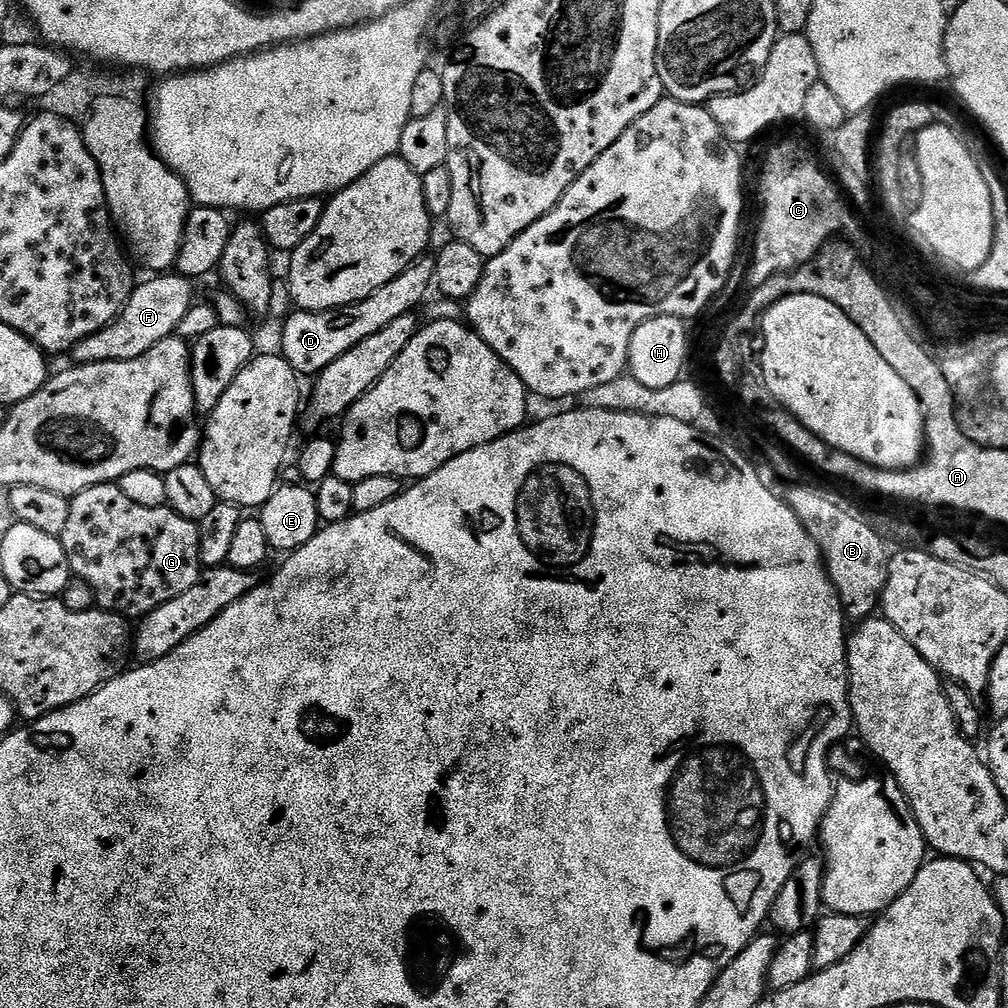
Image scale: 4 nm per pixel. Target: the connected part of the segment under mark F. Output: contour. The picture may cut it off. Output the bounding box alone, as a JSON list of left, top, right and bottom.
[70,274,194,364]

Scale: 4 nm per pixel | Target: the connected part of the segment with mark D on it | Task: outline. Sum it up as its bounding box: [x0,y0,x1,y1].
[279,254,436,377]

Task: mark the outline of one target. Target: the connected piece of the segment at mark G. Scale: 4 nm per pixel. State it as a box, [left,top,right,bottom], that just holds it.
[59,483,200,618]

